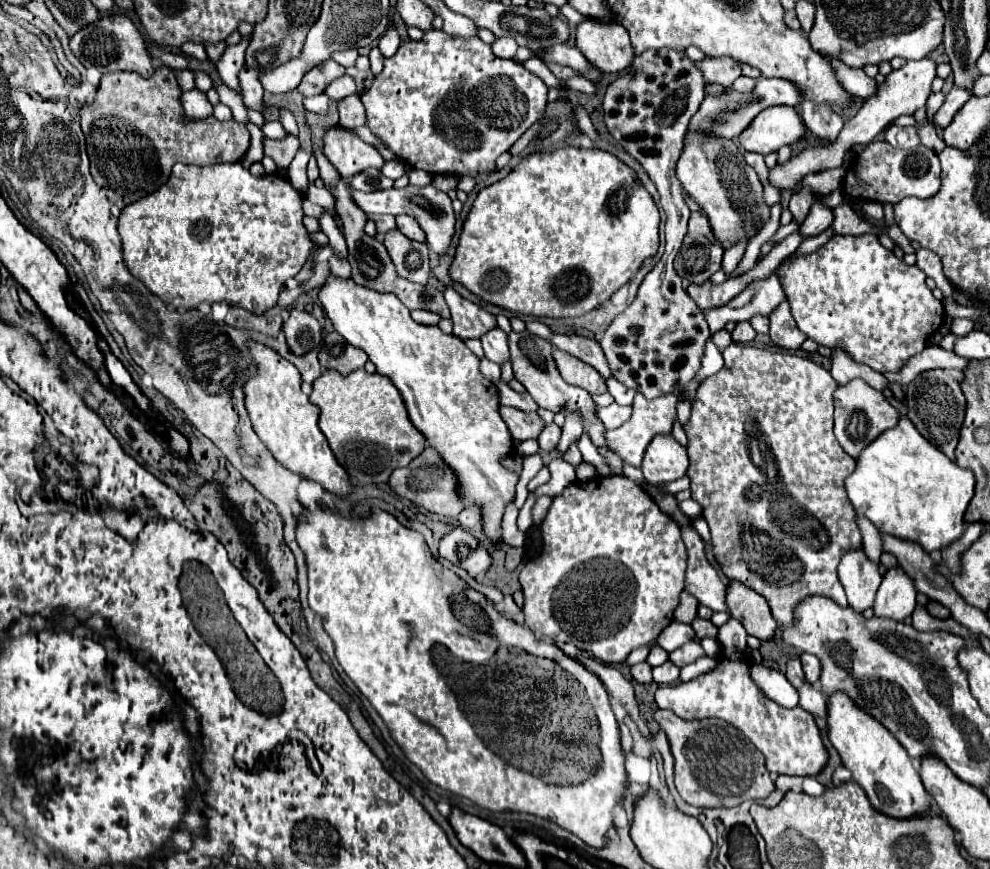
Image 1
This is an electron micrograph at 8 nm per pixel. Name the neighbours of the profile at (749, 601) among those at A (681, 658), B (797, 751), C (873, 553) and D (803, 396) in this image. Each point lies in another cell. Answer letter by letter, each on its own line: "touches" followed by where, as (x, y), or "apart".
A: apart
B: touches (740, 622)
C: apart
D: touches (761, 597)

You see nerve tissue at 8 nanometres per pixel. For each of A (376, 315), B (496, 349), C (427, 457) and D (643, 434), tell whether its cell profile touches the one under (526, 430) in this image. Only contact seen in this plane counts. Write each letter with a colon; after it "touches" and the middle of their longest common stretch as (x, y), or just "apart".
A: touches (505, 424)
B: apart
C: apart
D: apart

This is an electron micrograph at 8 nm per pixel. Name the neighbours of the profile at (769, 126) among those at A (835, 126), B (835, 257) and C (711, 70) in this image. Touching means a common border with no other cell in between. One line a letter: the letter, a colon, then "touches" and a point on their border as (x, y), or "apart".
A: touches (803, 122)
B: apart
C: apart

